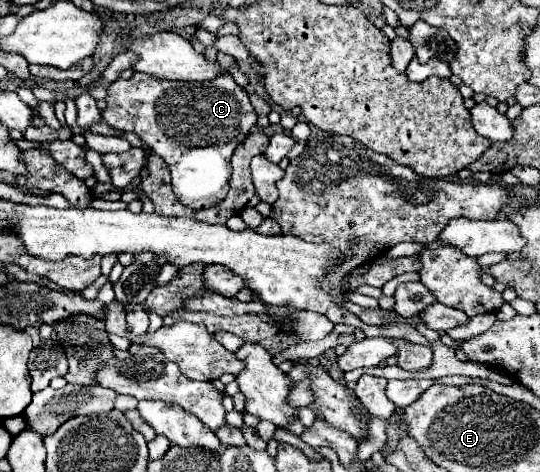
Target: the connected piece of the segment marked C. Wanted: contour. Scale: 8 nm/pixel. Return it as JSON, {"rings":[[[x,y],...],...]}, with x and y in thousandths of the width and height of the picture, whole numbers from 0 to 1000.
{"rings":[[[250,155],[243,167],[217,167],[202,180],[198,193],[198,231],[191,235],[191,256],[209,273],[250,282],[276,316],[302,333],[313,350],[320,375],[320,405],[335,422],[335,430],[350,443],[383,443],[406,434],[424,405],[428,350],[424,337],[435,311],[461,286],[461,278],[476,265],[476,239],[461,218],[461,201],[450,184],[443,184],[424,155],[394,172],[376,176],[343,176],[343,172],[309,172],[291,167],[272,155]]]}

